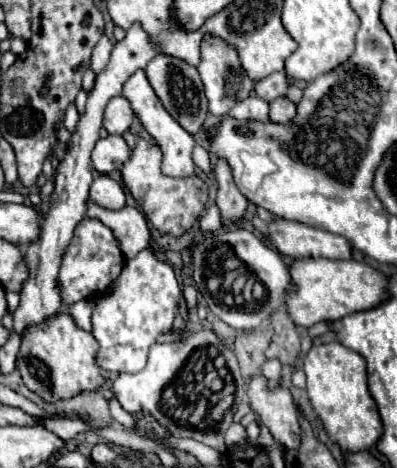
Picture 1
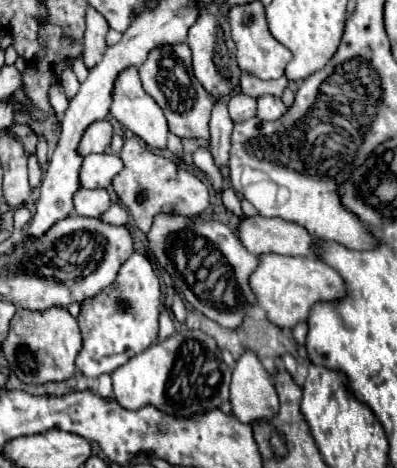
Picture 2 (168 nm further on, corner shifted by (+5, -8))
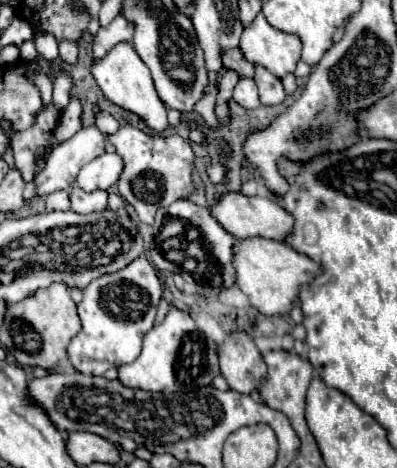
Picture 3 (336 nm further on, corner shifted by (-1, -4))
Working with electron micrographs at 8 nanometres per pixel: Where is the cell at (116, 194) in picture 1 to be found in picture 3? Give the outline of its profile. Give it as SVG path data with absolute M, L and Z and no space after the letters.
M72 188L70 202L72 202L72 210L74 212L78 212L78 214L92 214L92 212L100 212L100 210L106 208L108 194L104 190L84 192L80 188Z

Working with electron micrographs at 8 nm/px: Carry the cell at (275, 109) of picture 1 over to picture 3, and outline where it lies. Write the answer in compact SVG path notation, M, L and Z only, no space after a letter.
M254 66L254 82L258 86L260 102L264 106L274 106L274 104L282 104L284 102L286 94L284 94L280 78L276 78L274 74L270 74L266 68Z

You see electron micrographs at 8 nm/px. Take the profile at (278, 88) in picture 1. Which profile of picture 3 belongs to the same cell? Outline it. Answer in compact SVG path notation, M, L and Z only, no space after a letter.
M230 48L222 52L222 64L224 68L232 68L236 70L240 76L252 76L254 66L242 56L242 52L238 48Z

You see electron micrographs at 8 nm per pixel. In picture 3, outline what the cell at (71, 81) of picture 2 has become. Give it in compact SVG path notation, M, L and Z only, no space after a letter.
M62 40L60 42L60 58L68 64L74 64L78 58L78 44L72 40Z

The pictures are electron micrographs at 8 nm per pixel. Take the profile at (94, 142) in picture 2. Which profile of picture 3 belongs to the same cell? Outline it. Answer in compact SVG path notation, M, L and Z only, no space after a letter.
M88 126L54 148L46 160L46 166L34 176L36 196L46 198L56 190L70 190L78 170L86 162L104 154L104 144L106 136L96 126Z

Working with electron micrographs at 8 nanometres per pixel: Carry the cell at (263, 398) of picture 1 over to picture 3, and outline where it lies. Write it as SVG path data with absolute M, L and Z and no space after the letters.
M230 332L226 342L218 346L218 360L228 386L240 394L256 390L256 384L266 376L260 352L246 332Z

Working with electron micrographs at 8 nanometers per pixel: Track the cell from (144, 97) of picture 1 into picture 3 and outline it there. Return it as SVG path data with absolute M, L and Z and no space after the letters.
M118 42L104 58L92 60L92 76L94 76L96 84L100 86L100 90L104 92L104 96L110 102L114 102L116 106L120 106L124 110L130 110L130 112L138 114L140 118L144 118L144 122L154 132L164 132L166 130L166 126L168 126L166 106L154 90L154 82L152 82L148 66L140 60L140 56L136 54L136 50L130 42Z

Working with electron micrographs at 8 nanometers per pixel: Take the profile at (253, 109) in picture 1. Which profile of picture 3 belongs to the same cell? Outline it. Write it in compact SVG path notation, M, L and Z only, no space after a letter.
M240 78L238 84L234 86L234 94L232 98L246 110L258 108L260 106L260 98L258 98L258 88L254 84L252 78Z

